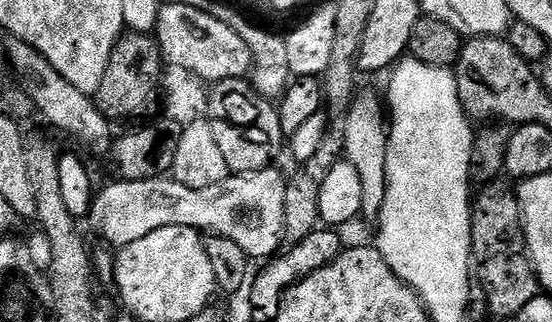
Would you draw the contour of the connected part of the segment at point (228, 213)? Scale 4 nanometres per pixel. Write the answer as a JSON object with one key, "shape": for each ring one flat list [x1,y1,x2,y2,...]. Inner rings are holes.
{"shape":[[272,165,260,171,250,171,247,175,230,174,225,181,217,185,209,185,209,189,189,189,181,185,174,177,162,177,151,180,131,181,121,179,111,183,103,192,94,196,91,205,89,222,91,227,112,248,133,245,133,241,141,241,141,237,149,237,157,229,166,227,191,227,194,231,207,235,229,237,236,245,241,245,245,253,252,259,267,261,280,250,279,242,285,239,285,193,288,180]]}

